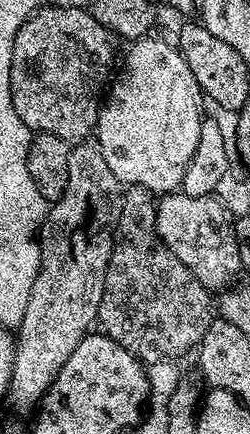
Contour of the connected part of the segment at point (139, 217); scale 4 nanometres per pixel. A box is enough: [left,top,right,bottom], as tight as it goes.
[97,186,213,365]

